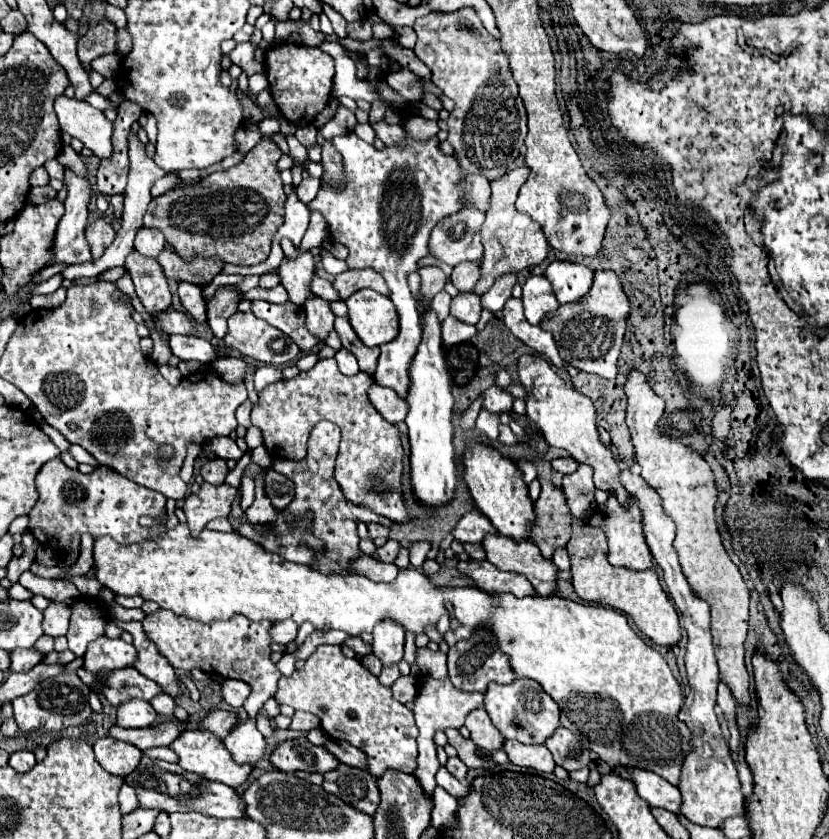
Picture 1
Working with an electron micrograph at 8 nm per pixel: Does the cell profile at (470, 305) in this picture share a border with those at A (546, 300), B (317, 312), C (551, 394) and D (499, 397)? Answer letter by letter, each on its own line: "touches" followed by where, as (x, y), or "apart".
A: apart
B: apart
C: apart
D: apart

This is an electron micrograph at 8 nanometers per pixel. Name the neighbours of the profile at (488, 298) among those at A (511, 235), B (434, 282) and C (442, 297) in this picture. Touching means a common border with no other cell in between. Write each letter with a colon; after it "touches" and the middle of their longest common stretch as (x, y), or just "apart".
A: touches (496, 279)
B: apart
C: apart

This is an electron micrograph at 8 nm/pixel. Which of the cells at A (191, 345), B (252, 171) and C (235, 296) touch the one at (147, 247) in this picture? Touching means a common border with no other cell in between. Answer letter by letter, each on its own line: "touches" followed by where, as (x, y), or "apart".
A: apart
B: touches (158, 230)
C: apart

